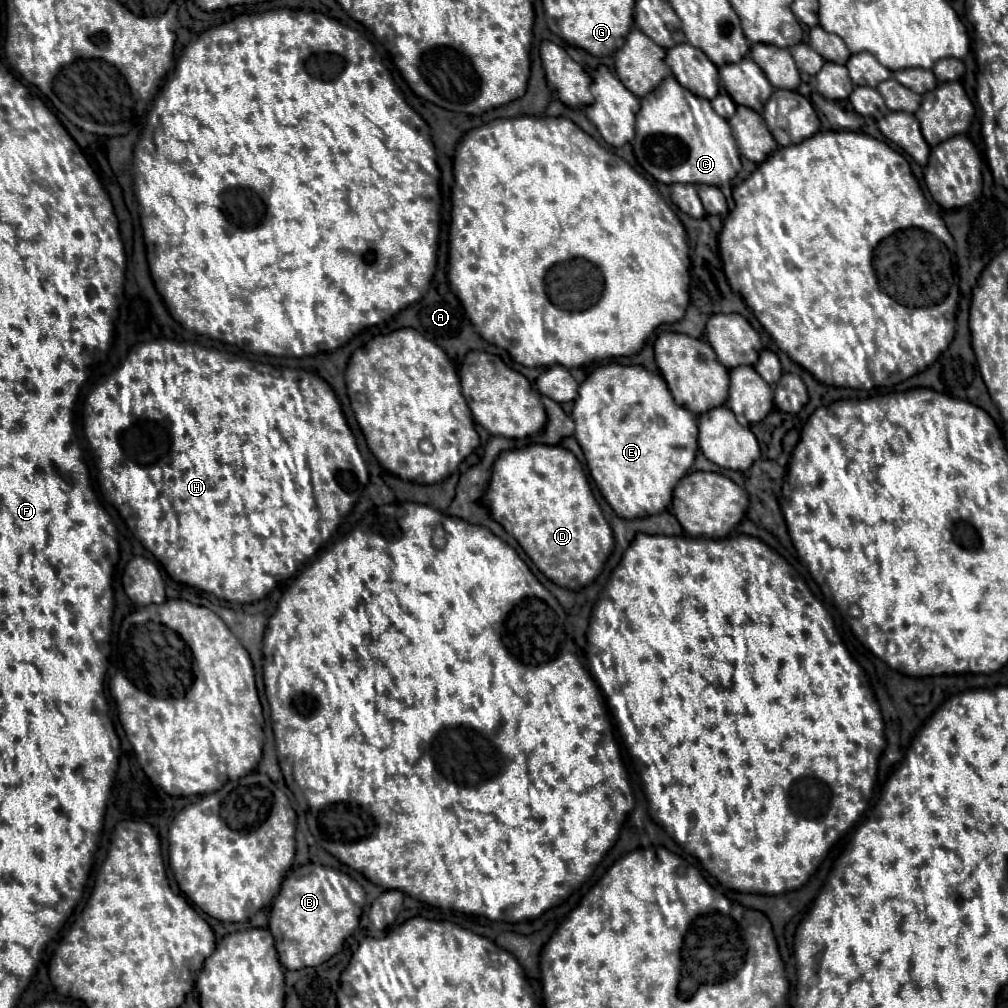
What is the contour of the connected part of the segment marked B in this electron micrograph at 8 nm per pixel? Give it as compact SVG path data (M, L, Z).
M315 863L293 869L283 881L277 899L273 901L269 921L269 929L275 937L275 947L283 967L301 969L329 961L359 925L364 902L363 888L341 871Z

